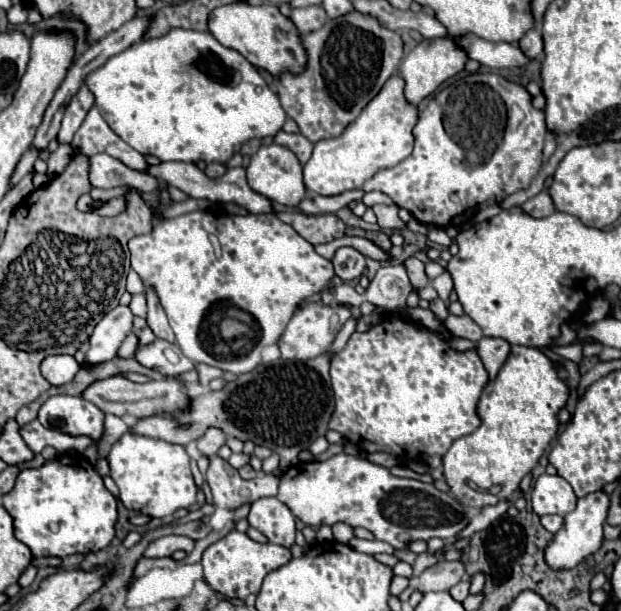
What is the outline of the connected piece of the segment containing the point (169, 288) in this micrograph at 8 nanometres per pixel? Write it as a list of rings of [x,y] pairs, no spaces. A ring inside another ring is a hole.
[[[191,211],[175,219],[155,223],[151,233],[133,237],[127,247],[131,253],[131,269],[141,277],[145,287],[153,287],[157,291],[183,355],[195,363],[207,363],[211,367],[219,367],[237,375],[253,371],[253,367],[261,363],[263,347],[277,343],[281,331],[285,329],[285,323],[289,323],[297,305],[303,299],[327,289],[327,285],[335,277],[331,261],[317,255],[313,245],[305,241],[291,225],[279,221],[275,213],[215,215],[209,211]],[[209,233],[217,235],[221,257],[215,255]],[[217,301],[229,301],[235,307],[247,311],[255,319],[255,325],[247,325],[245,331],[237,331],[231,339],[225,339],[223,333],[201,333],[203,317],[207,309]]]

